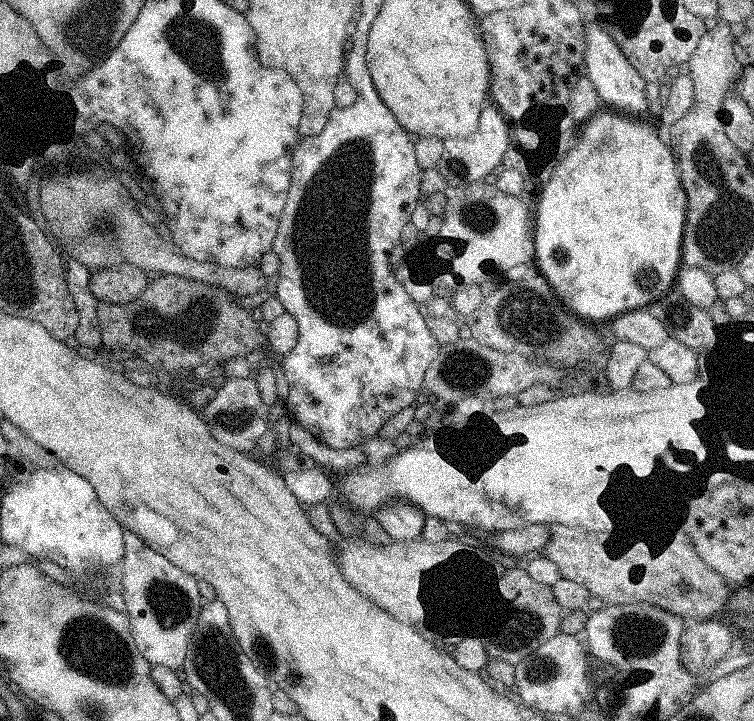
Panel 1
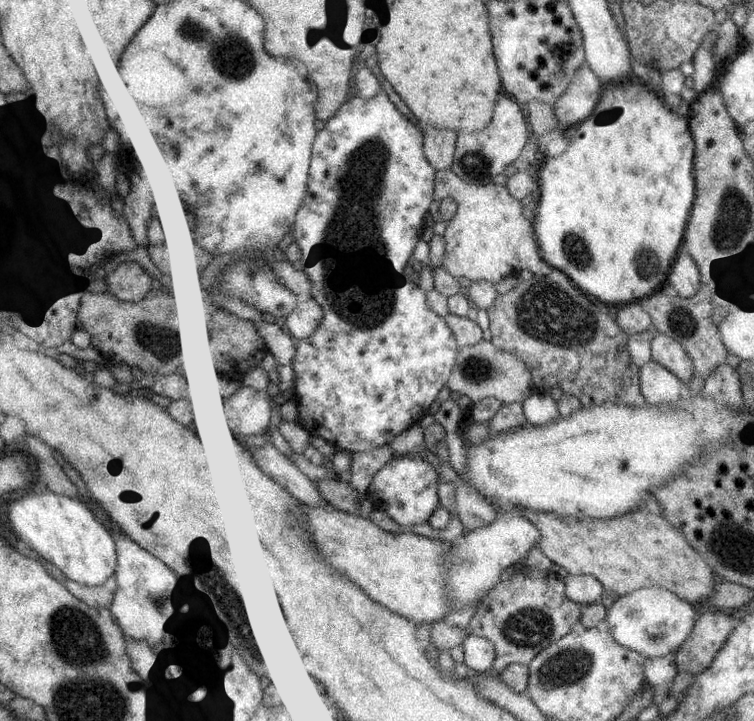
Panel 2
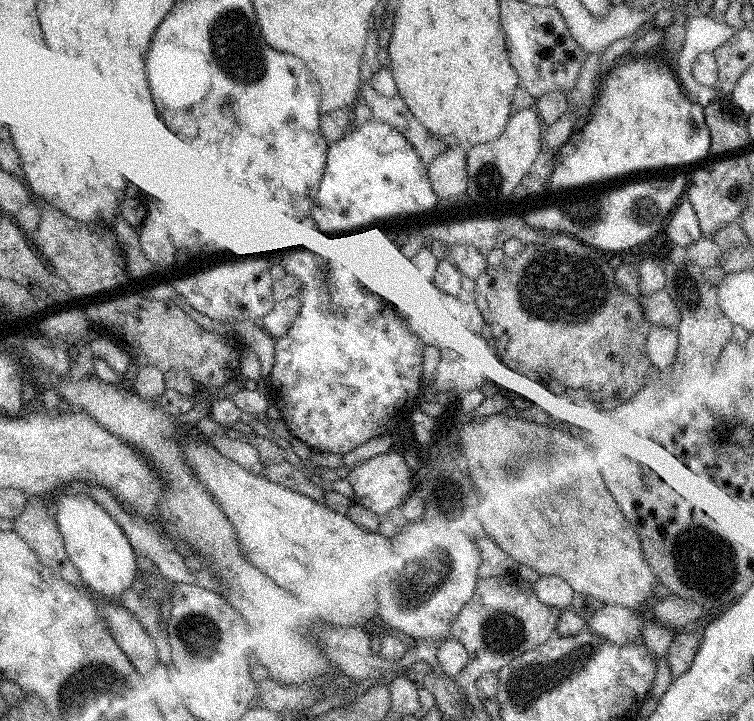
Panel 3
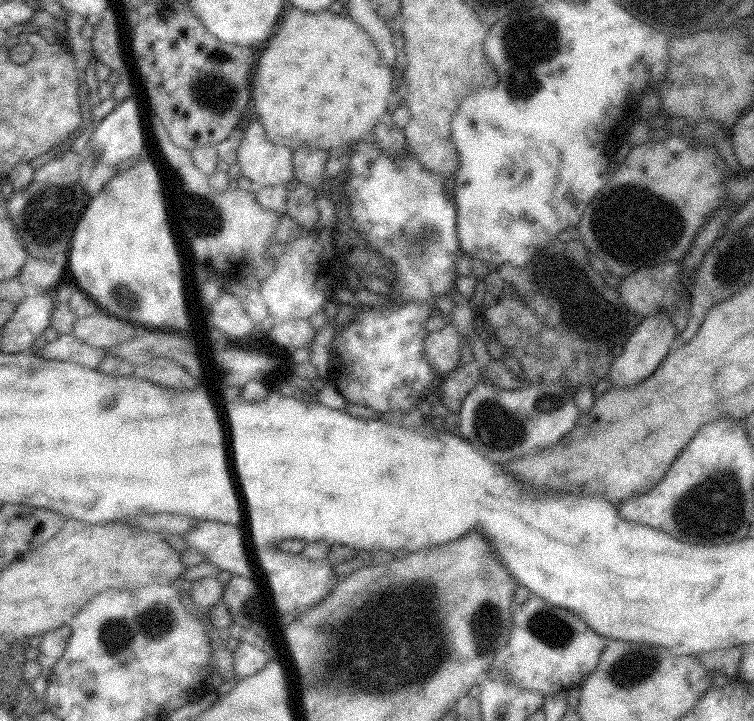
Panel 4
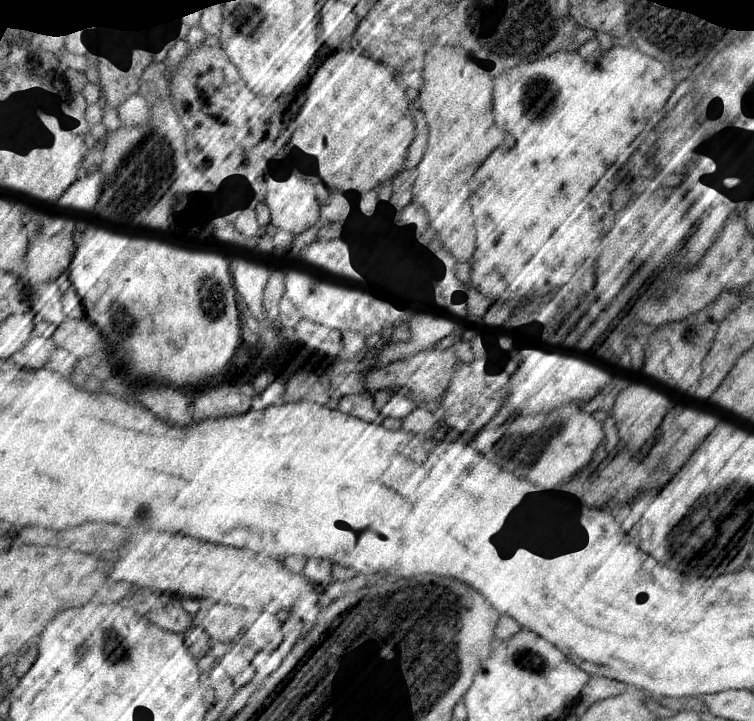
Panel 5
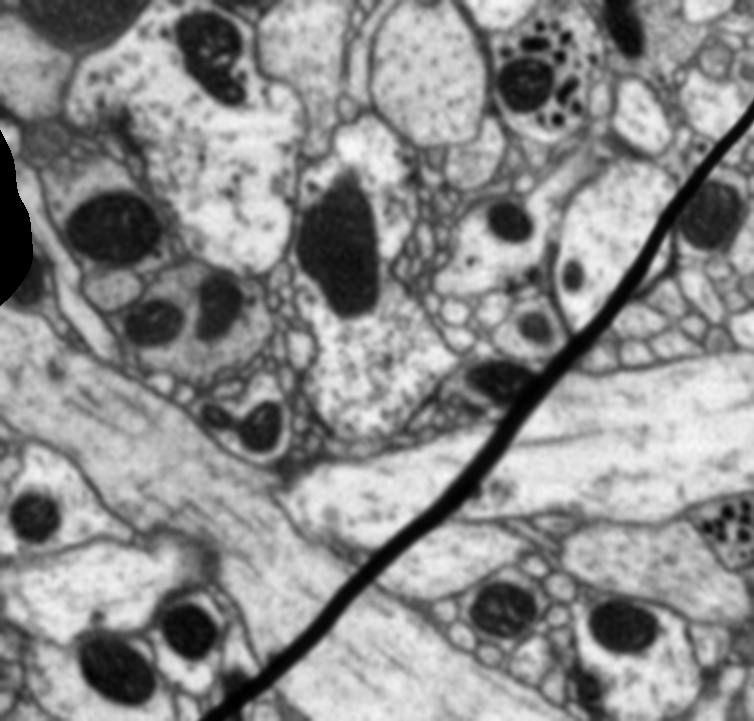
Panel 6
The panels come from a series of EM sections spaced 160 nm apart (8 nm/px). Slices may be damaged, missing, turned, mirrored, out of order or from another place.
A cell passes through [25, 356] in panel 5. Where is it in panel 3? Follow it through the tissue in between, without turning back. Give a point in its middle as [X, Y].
[656, 308]

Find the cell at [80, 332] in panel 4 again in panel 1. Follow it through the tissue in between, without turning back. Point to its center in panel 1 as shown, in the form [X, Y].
[636, 326]

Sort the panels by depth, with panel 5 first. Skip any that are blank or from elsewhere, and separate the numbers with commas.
5, 4, 6, 1, 2, 3

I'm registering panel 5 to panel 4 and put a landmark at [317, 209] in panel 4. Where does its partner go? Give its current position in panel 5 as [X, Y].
[338, 255]

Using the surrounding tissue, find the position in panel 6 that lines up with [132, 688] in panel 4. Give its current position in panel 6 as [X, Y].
[632, 688]

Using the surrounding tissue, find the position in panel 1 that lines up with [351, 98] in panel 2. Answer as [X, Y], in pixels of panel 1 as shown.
[336, 103]

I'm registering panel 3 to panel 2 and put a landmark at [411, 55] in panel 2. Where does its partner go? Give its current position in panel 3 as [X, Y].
[422, 68]

